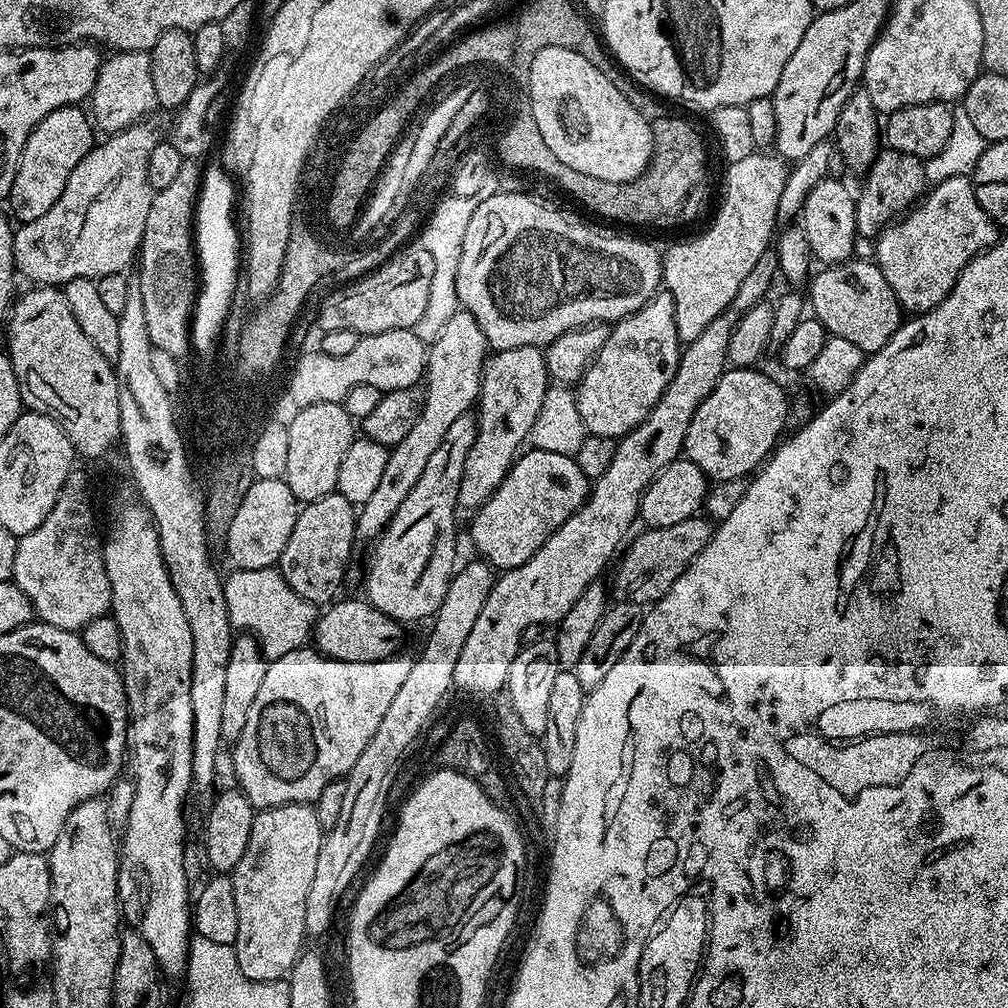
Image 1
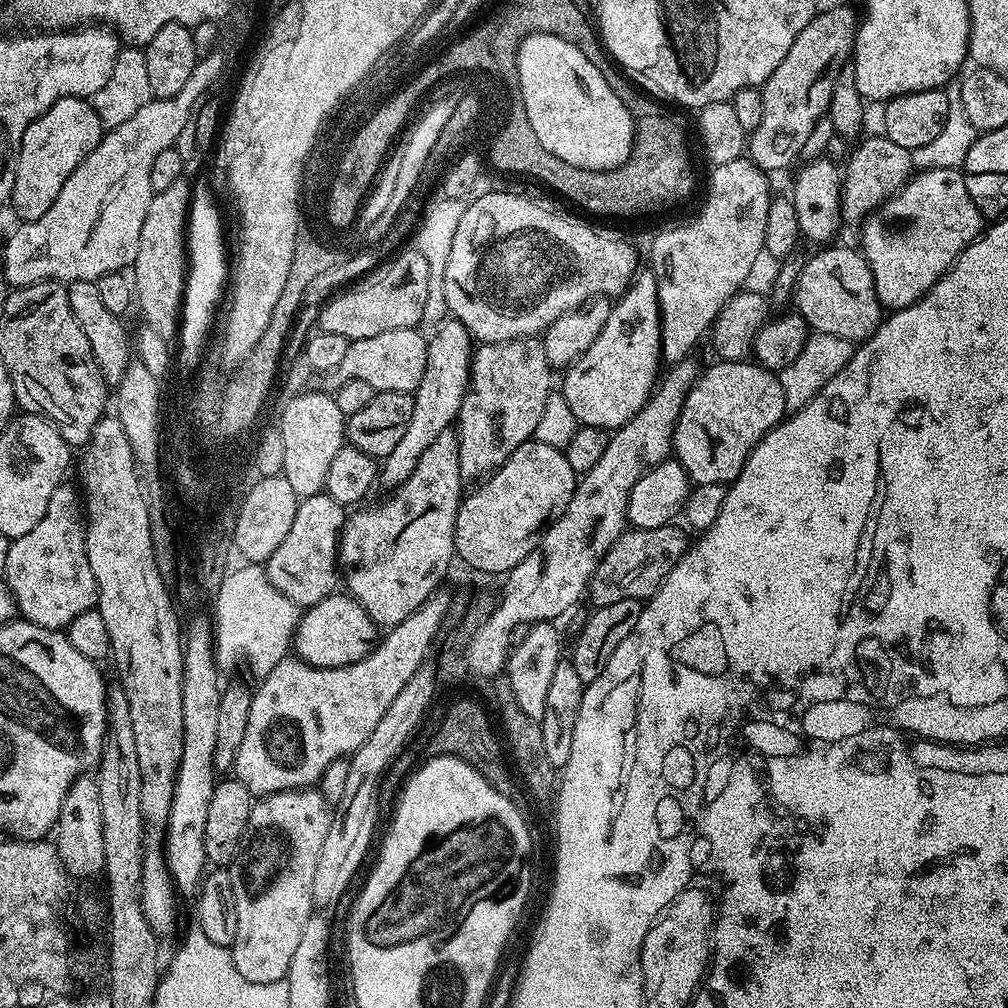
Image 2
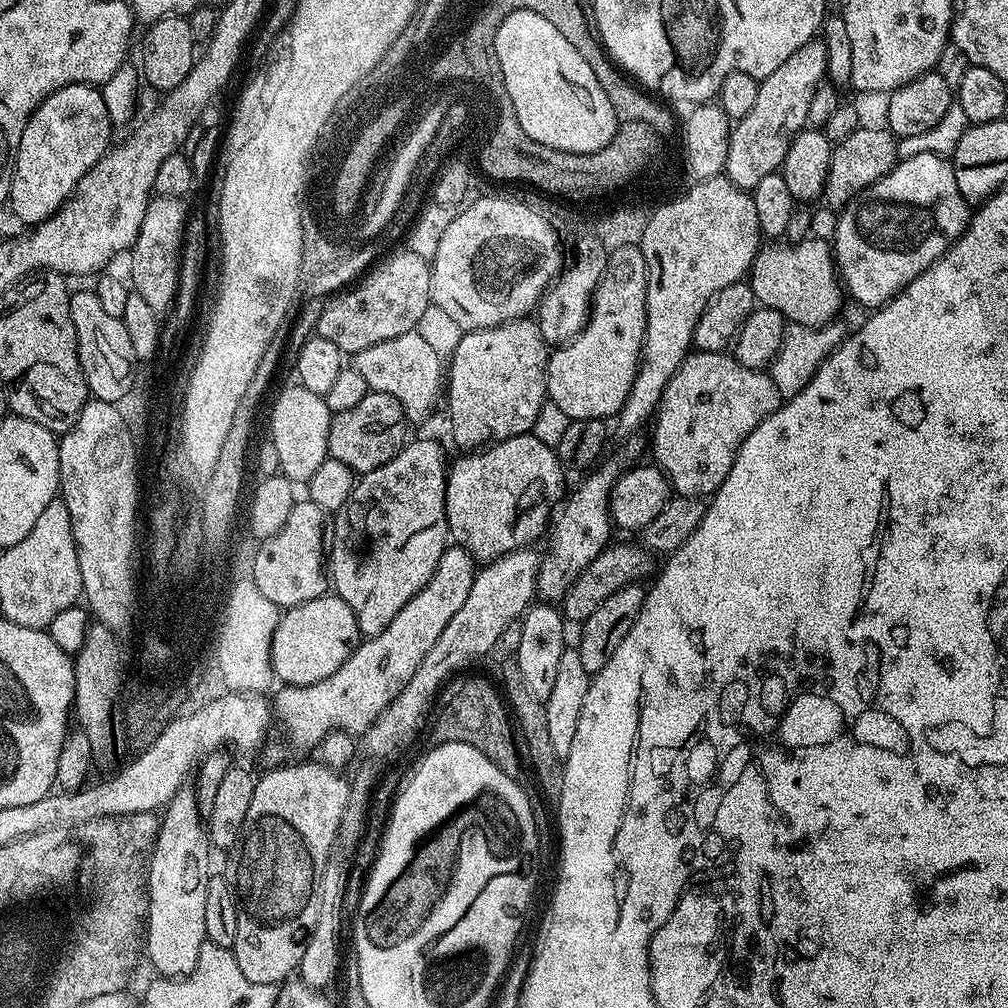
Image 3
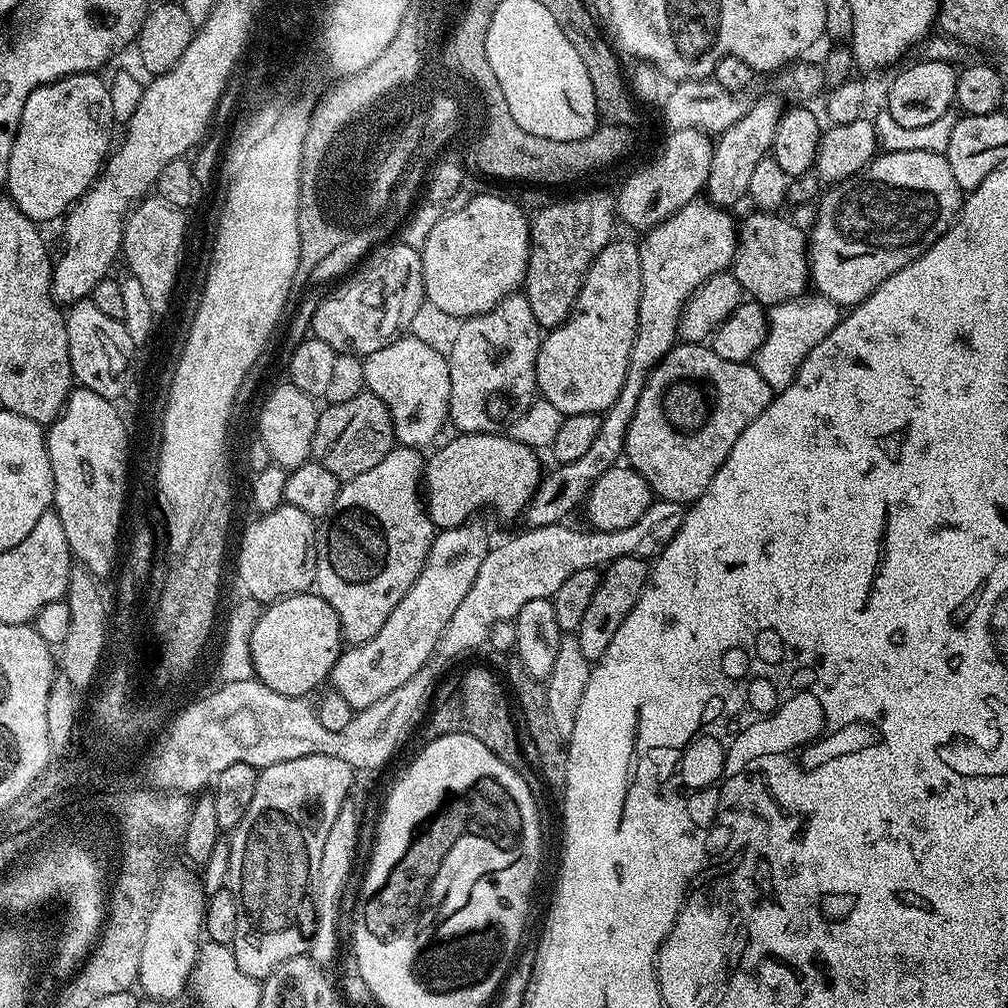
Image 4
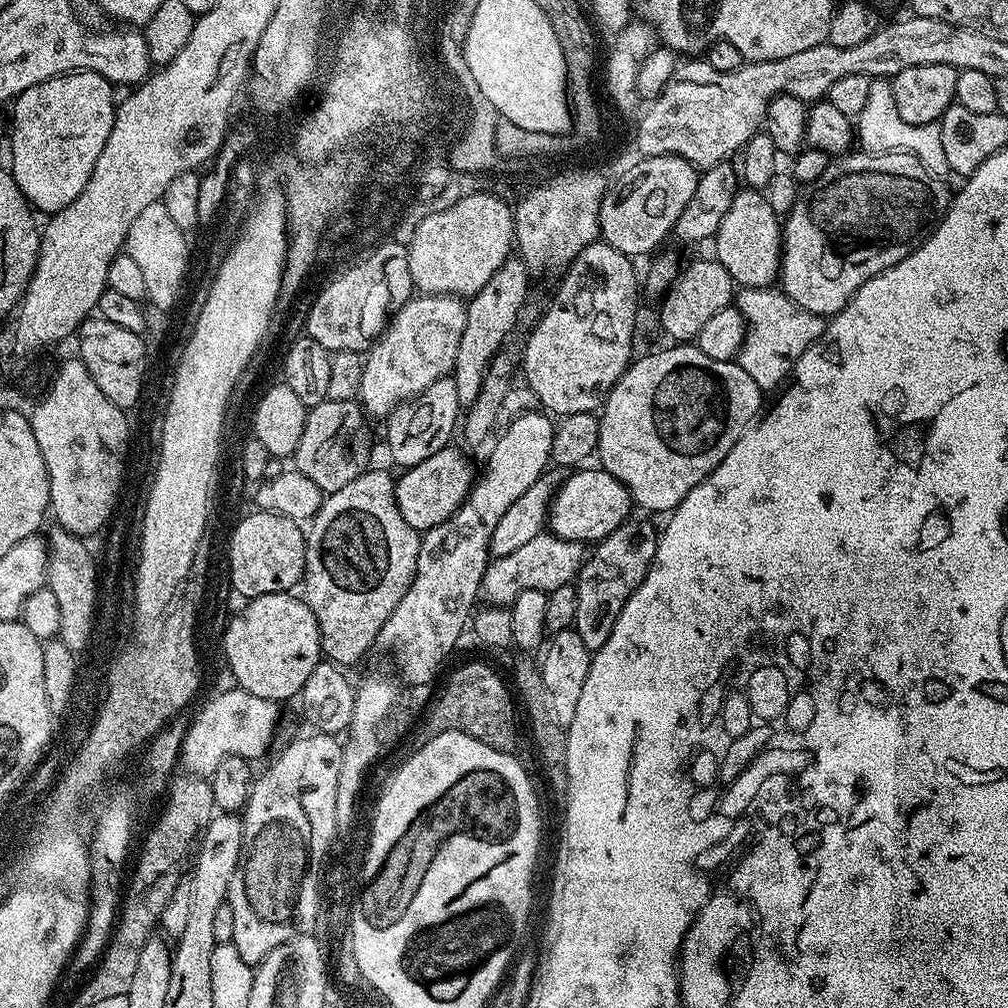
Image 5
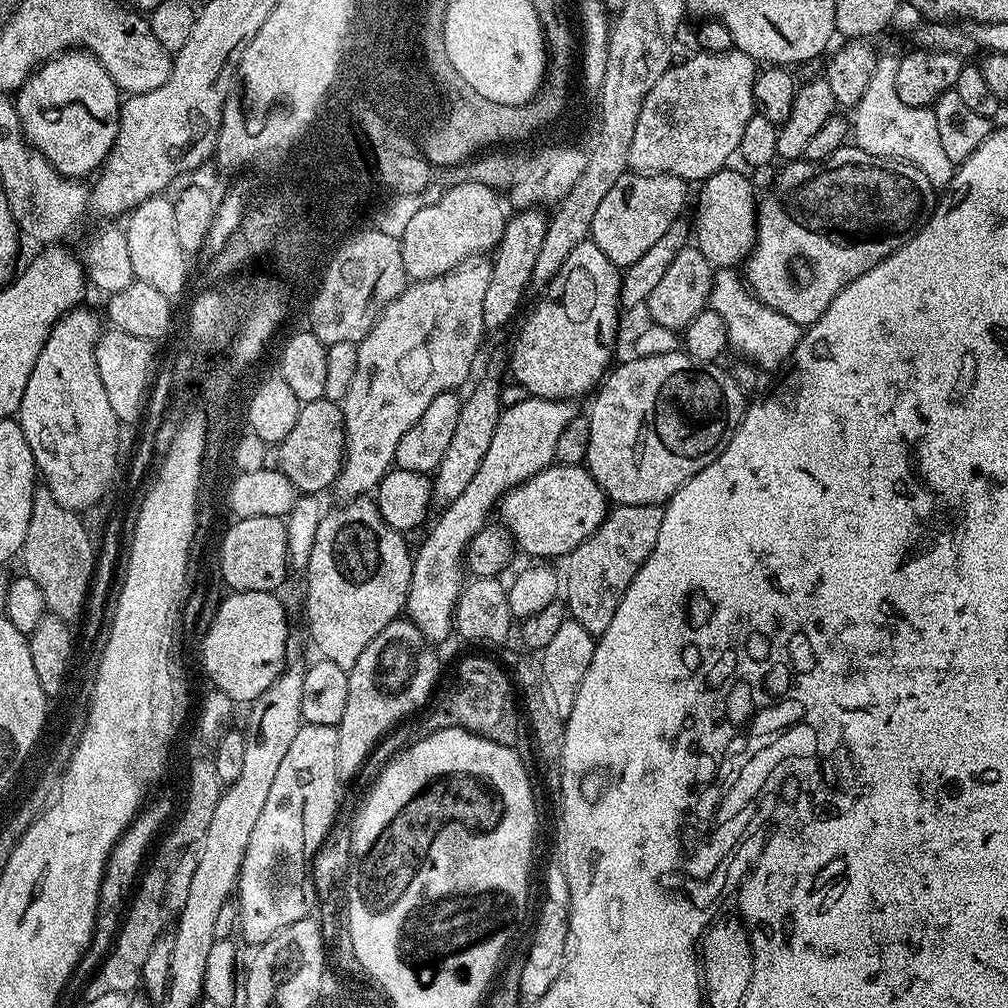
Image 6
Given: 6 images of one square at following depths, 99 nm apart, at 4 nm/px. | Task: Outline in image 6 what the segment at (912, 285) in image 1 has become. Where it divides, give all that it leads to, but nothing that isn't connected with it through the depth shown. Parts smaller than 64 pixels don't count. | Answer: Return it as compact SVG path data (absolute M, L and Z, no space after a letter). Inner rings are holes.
M845 146L834 154L830 154L830 158L823 161L821 168L824 169L817 176L812 176L813 165L803 158L785 163L783 167L784 169L777 174L772 189L765 196L763 193L759 197L756 205L756 245L752 248L752 255L743 265L742 276L753 296L756 296L767 307L780 311L786 318L792 319L796 324L807 326L818 318L822 318L826 306L830 306L830 302L834 302L838 293L847 284L854 282L854 278L866 274L866 270L878 266L878 262L882 262L890 254L894 254L894 250L898 250L907 240L914 238L914 234L918 234L922 230L922 226L936 210L938 190L932 185L930 178L926 178L926 174L922 174L922 170L918 170L914 165L901 160L891 160L874 154L866 154L855 146Z

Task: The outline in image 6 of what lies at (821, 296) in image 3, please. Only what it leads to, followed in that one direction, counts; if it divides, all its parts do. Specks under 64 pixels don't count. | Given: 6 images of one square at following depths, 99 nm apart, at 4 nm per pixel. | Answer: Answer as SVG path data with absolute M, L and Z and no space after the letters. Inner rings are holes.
M725 166L720 172L709 176L699 185L700 197L696 200L696 224L694 220L694 246L701 252L713 269L733 268L743 265L752 255L756 245L756 205L758 192L752 189L752 184L733 166Z

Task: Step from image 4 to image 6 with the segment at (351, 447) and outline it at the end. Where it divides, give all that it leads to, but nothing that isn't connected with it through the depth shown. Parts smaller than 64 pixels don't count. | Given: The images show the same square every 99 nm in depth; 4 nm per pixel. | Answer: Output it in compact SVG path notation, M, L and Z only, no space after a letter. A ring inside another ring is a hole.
M315 400L301 404L298 422L280 443L279 471L290 478L300 494L324 494L335 485L340 467L344 465L344 414L335 400Z

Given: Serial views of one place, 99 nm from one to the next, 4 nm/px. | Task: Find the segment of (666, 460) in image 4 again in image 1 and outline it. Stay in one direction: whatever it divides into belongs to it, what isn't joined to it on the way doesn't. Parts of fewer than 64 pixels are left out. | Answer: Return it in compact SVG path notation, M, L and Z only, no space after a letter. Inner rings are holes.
M756 366L729 367L694 411L682 452L703 470L709 481L751 477L785 435L784 423L787 425L790 420L790 399L778 381L760 370Z

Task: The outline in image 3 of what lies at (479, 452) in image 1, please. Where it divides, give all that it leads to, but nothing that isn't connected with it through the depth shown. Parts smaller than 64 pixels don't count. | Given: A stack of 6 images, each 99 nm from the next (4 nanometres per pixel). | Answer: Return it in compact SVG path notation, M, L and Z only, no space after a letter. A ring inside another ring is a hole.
M521 318L511 320L505 324L499 324L493 328L473 328L465 331L464 336L456 344L456 349L452 352L452 361L446 364L446 400L448 396L448 412L452 415L452 440L460 447L460 450L479 450L487 445L497 443L506 438L515 436L527 436L533 431L539 412L542 410L548 394L548 383L546 374L548 373L548 357L550 355L550 345L542 338L542 330L535 319Z

